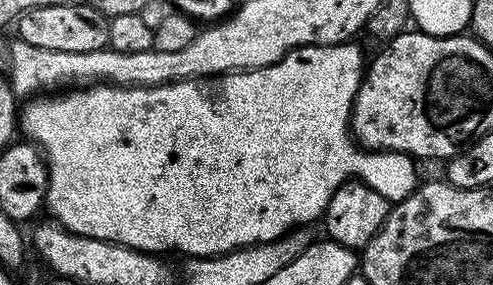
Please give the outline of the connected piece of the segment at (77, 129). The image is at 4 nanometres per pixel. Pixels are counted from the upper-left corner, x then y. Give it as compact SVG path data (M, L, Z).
M346 42L344 44L306 44L304 48L295 48L292 52L288 52L282 60L278 60L276 64L267 66L266 68L255 68L243 72L230 72L214 76L212 78L190 78L188 80L178 80L171 84L159 84L156 88L138 88L136 86L93 86L89 90L83 92L73 92L70 96L65 96L62 100L51 100L38 106L30 118L29 124L33 127L36 143L39 145L45 163L49 169L49 189L45 192L47 201L47 212L49 212L54 221L66 228L68 232L74 232L76 236L90 236L96 240L106 240L108 244L121 244L125 248L136 248L138 252L148 252L150 254L166 254L165 252L182 252L185 258L204 258L206 256L225 256L229 252L235 252L239 248L252 248L255 244L272 244L280 241L280 236L288 234L292 228L297 228L300 224L309 224L312 220L320 221L324 217L327 206L331 202L331 198L335 194L335 190L339 190L339 186L343 186L348 180L360 180L361 183L371 186L371 190L375 190L379 194L383 194L383 198L387 198L391 202L396 202L407 198L416 190L419 183L417 177L417 168L414 157L408 156L406 152L375 152L366 150L361 147L353 138L351 131L351 117L353 115L353 99L357 97L357 91L361 88L363 73L367 68L367 60L361 57L361 52L356 48L356 43Z

